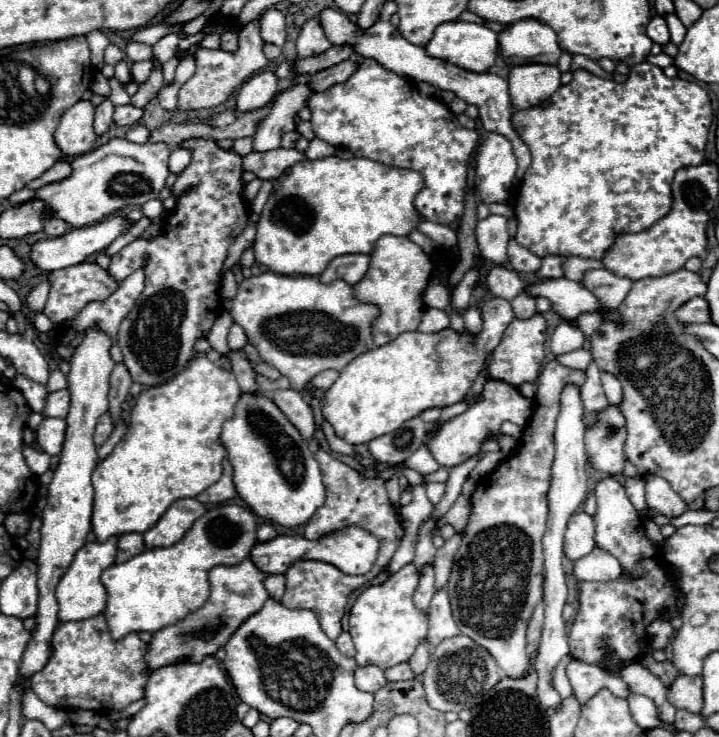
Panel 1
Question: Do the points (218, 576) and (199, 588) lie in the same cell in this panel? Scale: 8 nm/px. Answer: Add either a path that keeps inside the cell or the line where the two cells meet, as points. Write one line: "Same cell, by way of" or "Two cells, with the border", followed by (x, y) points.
Two cells, with the border (188, 614), (197, 611), (209, 598), (209, 571), (217, 565), (237, 565), (241, 561)

